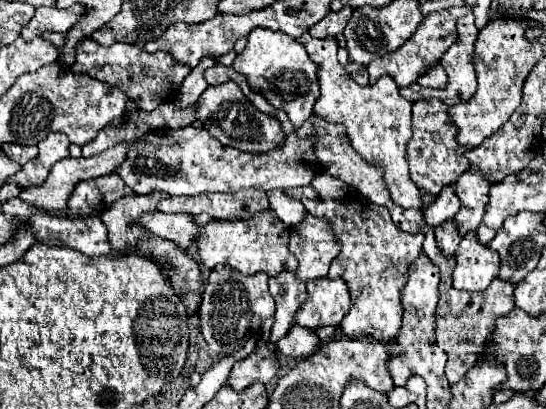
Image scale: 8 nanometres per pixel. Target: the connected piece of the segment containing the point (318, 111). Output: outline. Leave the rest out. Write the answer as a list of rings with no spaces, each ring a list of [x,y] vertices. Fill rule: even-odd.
[[[303,33],[297,39],[309,53],[309,57],[319,63],[319,85],[321,97],[313,107],[313,115],[327,123],[341,123],[345,133],[355,147],[355,151],[367,159],[371,167],[383,169],[383,181],[391,195],[391,201],[401,207],[421,209],[421,191],[411,183],[407,159],[405,159],[405,145],[411,137],[411,103],[399,95],[399,87],[389,75],[383,75],[375,85],[359,87],[347,71],[337,61],[337,39],[315,39],[309,33]]]

